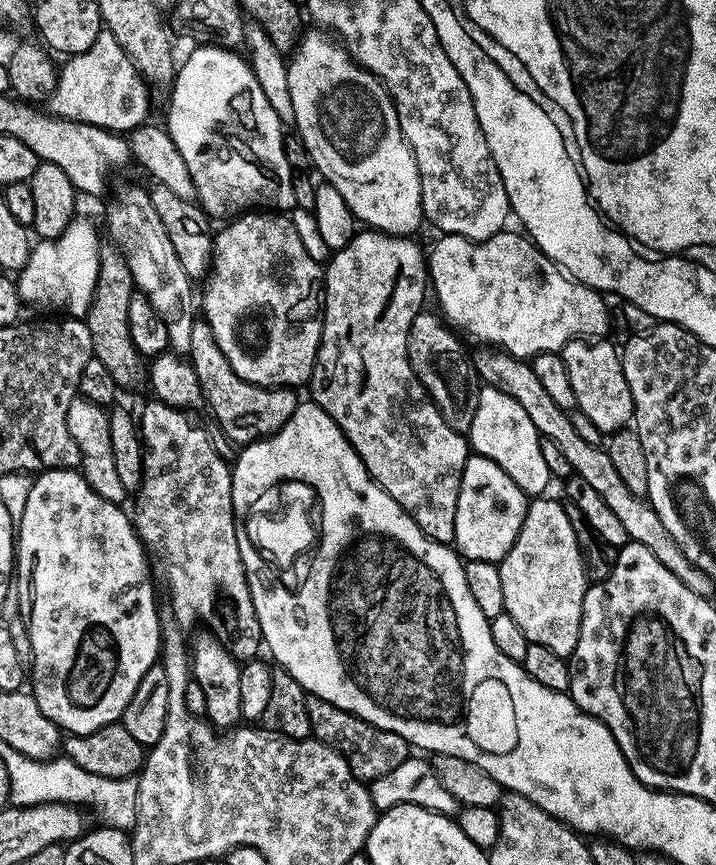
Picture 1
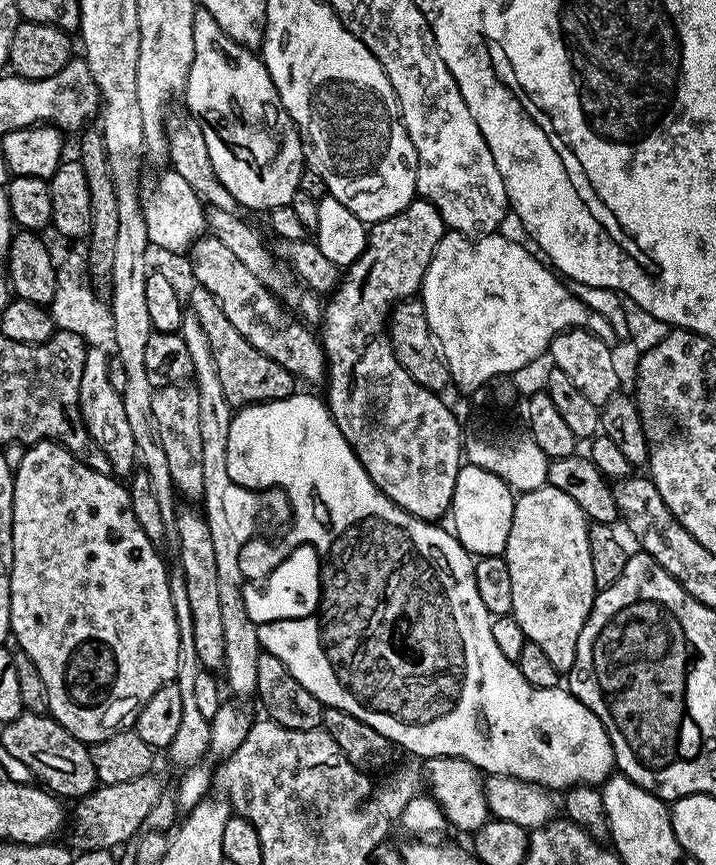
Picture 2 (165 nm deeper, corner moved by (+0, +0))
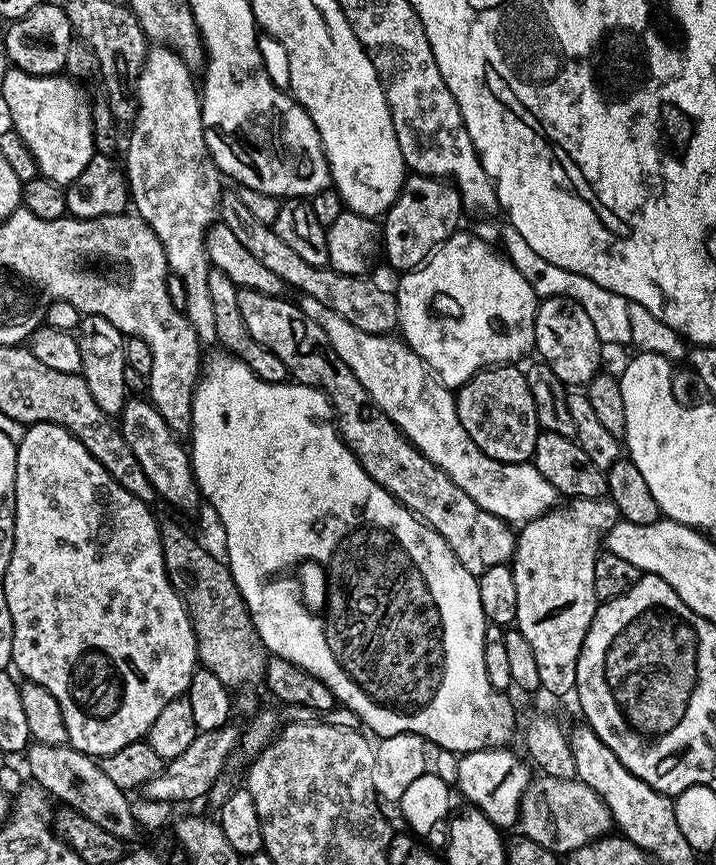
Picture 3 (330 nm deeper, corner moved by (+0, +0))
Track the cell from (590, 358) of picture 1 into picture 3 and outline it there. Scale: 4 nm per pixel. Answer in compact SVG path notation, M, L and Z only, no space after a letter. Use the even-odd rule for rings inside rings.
M545 296L537 303L535 351L540 351L539 359L558 374L558 378L566 386L587 386L597 373L601 371L600 351L602 345L594 330L594 322L590 322L586 310L578 306L576 300L565 296Z

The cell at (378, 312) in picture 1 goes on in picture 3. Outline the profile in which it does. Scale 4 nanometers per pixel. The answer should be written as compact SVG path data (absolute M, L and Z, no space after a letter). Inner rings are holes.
M409 175L404 181L404 189L382 220L382 252L384 256L388 255L389 266L397 268L397 273L400 274L421 267L428 257L461 227L460 216L462 217L460 191L453 184L434 176Z

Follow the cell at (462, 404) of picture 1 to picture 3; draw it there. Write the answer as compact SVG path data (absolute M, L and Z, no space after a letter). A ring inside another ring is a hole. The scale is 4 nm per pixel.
M225 191L221 195L218 216L222 223L230 226L238 242L242 242L242 246L246 246L246 250L250 250L250 254L254 254L254 258L258 258L258 262L262 262L262 266L270 270L270 274L278 274L278 278L284 281L285 285L292 287L293 284L298 290L297 293L318 298L318 302L338 310L338 314L342 314L346 322L354 322L358 330L366 330L375 336L397 331L400 312L396 309L396 297L389 289L387 292L386 289L379 288L371 278L343 276L332 267L310 266L310 262L305 262L294 250L290 250L290 246L286 246L286 242L282 242L282 238L278 238L271 224L258 222L258 218L254 218L254 214L250 214L250 210L242 206L242 198L235 191Z

